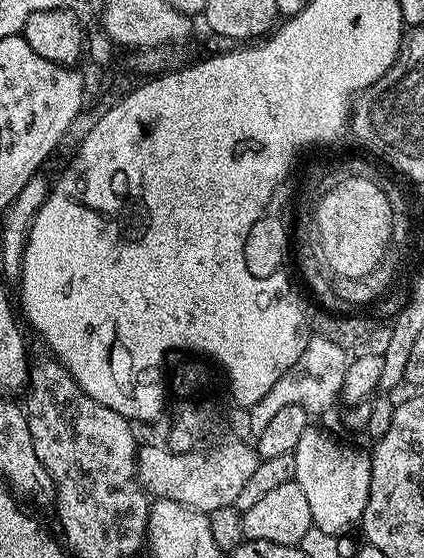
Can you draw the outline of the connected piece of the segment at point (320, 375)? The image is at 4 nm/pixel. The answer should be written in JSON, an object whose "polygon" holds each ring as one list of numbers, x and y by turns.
{"polygon":[[322,334,316,335,315,338,314,335,307,337,306,351,300,356,300,360,296,360,296,364,292,364,290,371,280,376,280,380,276,380,276,384,256,405,249,407,251,435,256,436,264,432,264,428,284,408,299,406,311,416,332,409,334,401,337,403,342,393,347,363,348,355,342,349,341,341,334,339,333,342]]}

